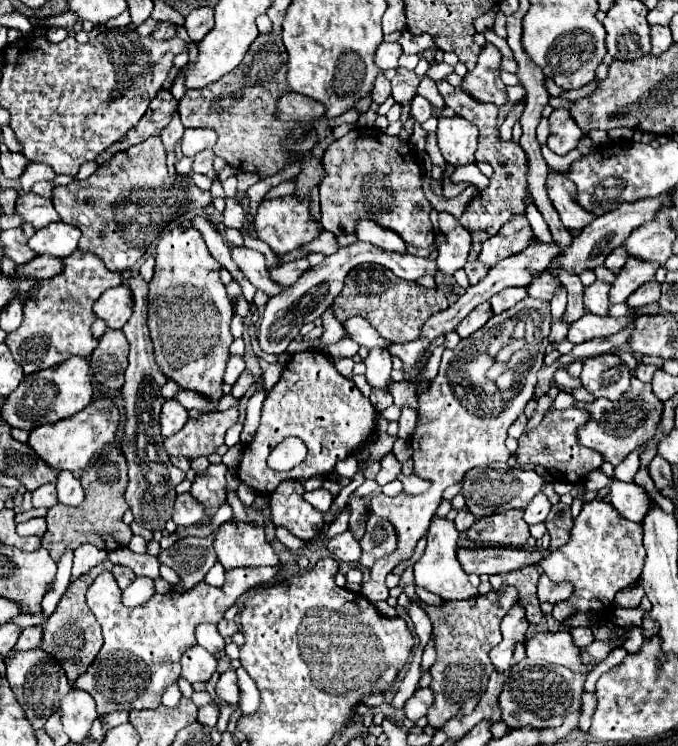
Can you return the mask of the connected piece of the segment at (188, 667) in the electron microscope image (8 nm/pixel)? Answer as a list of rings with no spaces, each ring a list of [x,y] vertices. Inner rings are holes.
[[[194,645],[188,649],[182,657],[182,677],[188,679],[190,683],[196,681],[208,681],[212,673],[216,671],[216,657],[202,649],[200,645]]]

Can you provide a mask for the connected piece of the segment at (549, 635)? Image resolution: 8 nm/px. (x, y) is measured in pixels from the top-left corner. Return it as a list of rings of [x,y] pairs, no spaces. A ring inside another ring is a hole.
[[[540,631],[534,633],[532,639],[528,639],[524,645],[528,659],[542,659],[546,663],[564,665],[582,673],[590,673],[594,669],[594,665],[582,665],[580,649],[572,643],[568,631]]]

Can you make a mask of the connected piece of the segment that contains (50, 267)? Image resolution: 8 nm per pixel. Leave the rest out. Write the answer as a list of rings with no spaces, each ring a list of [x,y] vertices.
[[[40,255],[36,259],[32,259],[30,263],[22,265],[16,269],[16,273],[20,273],[22,277],[40,277],[40,279],[50,279],[58,273],[62,273],[62,267],[64,267],[64,261],[58,259],[58,257],[52,257],[52,255]]]

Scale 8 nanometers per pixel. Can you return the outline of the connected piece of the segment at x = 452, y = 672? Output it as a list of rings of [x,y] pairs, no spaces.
[[[506,585],[504,591],[490,591],[486,595],[476,595],[462,601],[442,601],[440,605],[418,603],[432,621],[436,647],[436,661],[430,667],[430,689],[434,691],[434,703],[428,709],[428,723],[432,727],[440,729],[452,715],[468,715],[478,705],[494,671],[488,651],[500,643],[500,621],[516,603],[516,599],[516,587]]]

